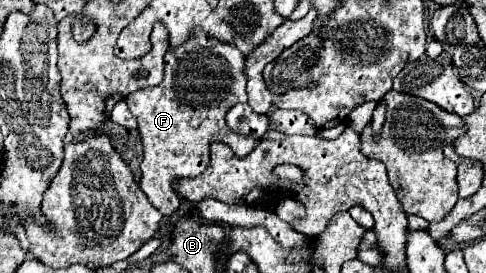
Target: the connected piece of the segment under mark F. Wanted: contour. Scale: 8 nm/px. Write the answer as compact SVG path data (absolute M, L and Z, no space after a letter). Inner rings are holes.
M203 34L199 38L191 36L181 46L167 50L165 78L161 84L147 88L147 90L137 90L125 100L133 116L137 116L139 120L139 134L143 142L143 162L141 162L143 178L139 186L147 194L149 202L163 216L171 216L173 212L177 212L179 202L181 202L179 194L173 190L173 180L201 174L209 164L209 144L211 142L229 144L239 158L247 156L247 152L253 150L255 138L235 134L225 122L225 114L231 106L235 106L237 102L247 102L247 92L245 92L247 78L243 74L243 68L245 68L245 56L235 46L217 42L217 38L209 38Z

